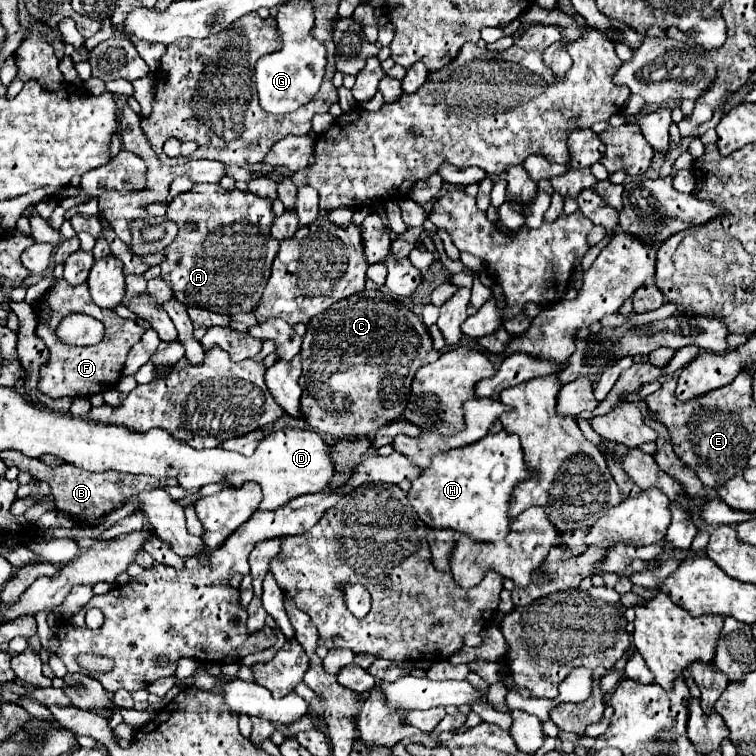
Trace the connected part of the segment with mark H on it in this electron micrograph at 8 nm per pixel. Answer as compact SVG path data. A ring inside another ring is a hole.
M501 431L495 435L487 435L487 437L471 443L471 445L465 445L461 449L451 449L447 453L435 455L435 459L431 459L431 465L427 469L423 469L421 475L411 483L411 489L407 491L407 499L413 505L419 519L427 527L453 529L453 531L469 535L473 541L493 543L493 541L503 539L509 533L511 519L507 519L509 517L507 509L509 509L511 491L517 483L525 481L529 475L531 475L531 471L525 465L519 437Z

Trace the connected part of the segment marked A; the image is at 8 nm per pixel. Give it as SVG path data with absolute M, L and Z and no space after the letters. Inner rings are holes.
M199 185L193 191L181 193L167 207L167 217L177 223L179 235L165 249L167 259L161 263L161 277L171 287L175 299L185 307L203 307L223 315L253 313L261 301L263 289L271 275L271 263L279 251L279 241L271 239L271 223L275 213L269 199L261 199L239 189L227 191L221 185Z

